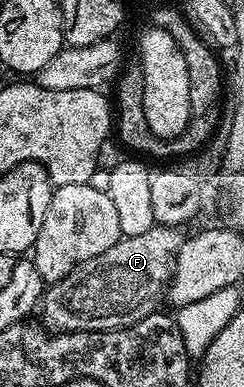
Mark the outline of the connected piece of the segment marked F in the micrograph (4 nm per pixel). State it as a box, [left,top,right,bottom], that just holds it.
[41,225,185,333]

